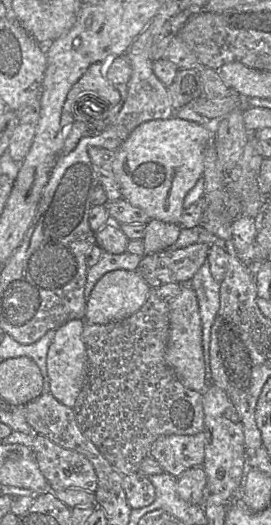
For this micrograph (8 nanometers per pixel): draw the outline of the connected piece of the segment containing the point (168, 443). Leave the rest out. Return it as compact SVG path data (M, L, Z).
M204 432L195 435L166 435L152 445L149 456L176 478L186 470L203 466L207 437Z

